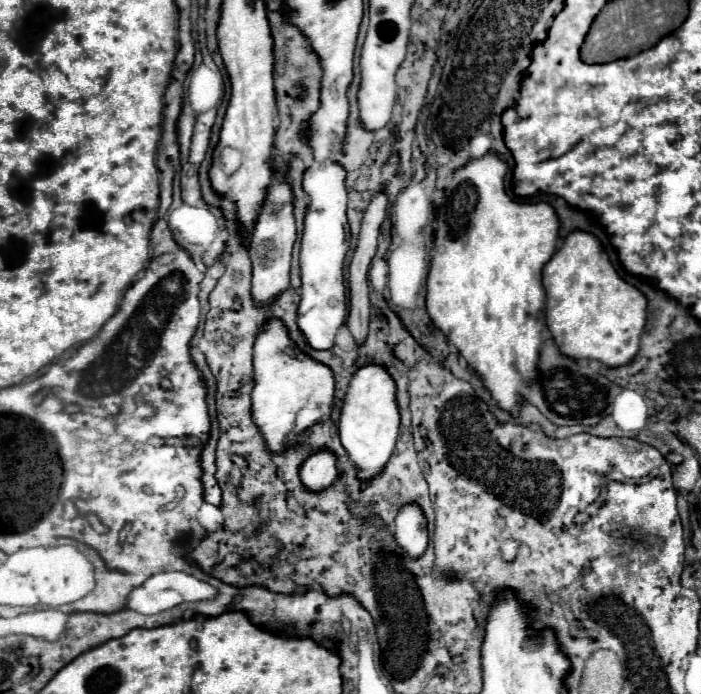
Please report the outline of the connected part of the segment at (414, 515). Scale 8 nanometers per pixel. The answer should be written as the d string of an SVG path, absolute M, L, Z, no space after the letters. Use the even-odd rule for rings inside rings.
M416 502L404 504L396 516L396 542L412 558L424 554L428 546L428 520Z

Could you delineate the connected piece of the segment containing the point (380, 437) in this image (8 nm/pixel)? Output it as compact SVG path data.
M366 364L352 374L350 386L346 390L342 416L340 416L340 440L342 446L348 450L350 460L360 470L360 478L372 478L378 474L396 444L398 430L400 430L400 410L396 404L396 382L388 372L386 364Z

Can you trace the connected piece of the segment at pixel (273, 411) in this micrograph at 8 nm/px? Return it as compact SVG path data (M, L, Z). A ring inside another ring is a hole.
M280 318L266 320L262 332L256 336L254 380L252 418L260 426L262 436L272 452L282 452L296 436L330 416L334 394L334 374L330 366L304 354L294 344L286 324Z

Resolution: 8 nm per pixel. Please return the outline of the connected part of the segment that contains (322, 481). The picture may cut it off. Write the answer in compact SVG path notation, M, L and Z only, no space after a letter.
M320 446L306 462L302 464L300 478L308 490L324 490L328 488L338 476L338 454L328 448Z

